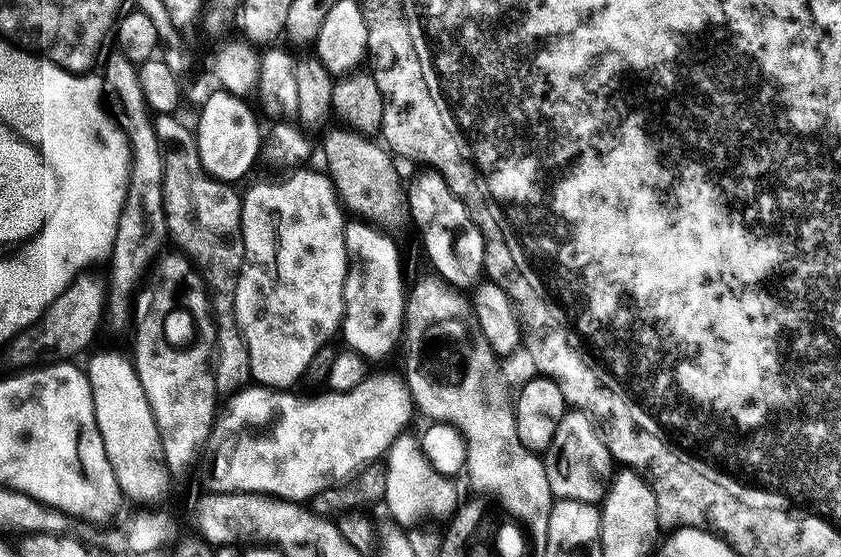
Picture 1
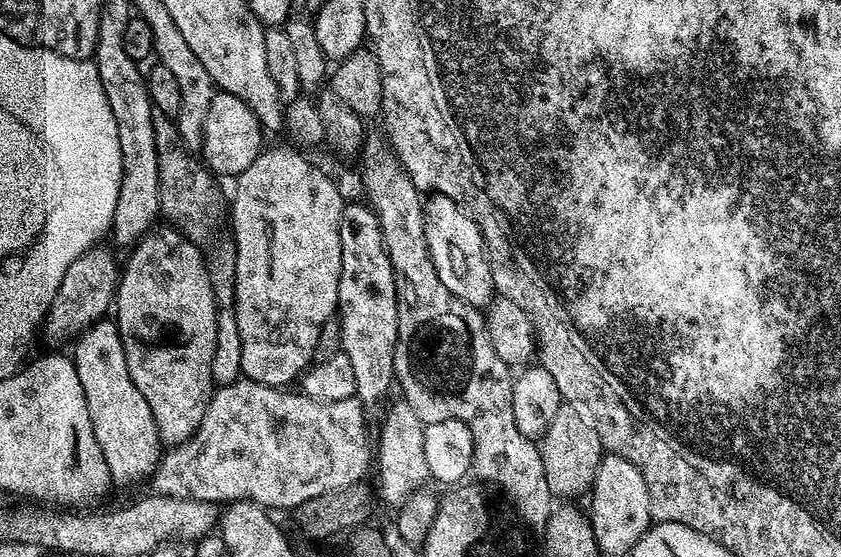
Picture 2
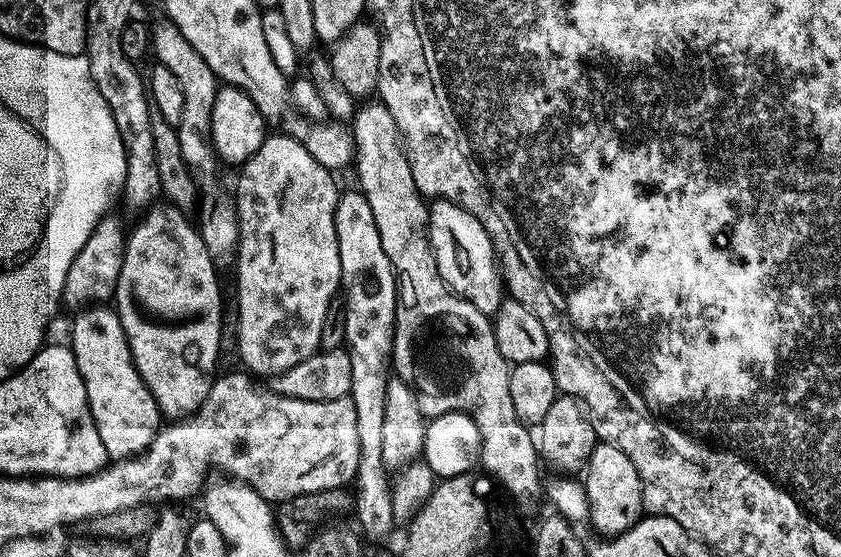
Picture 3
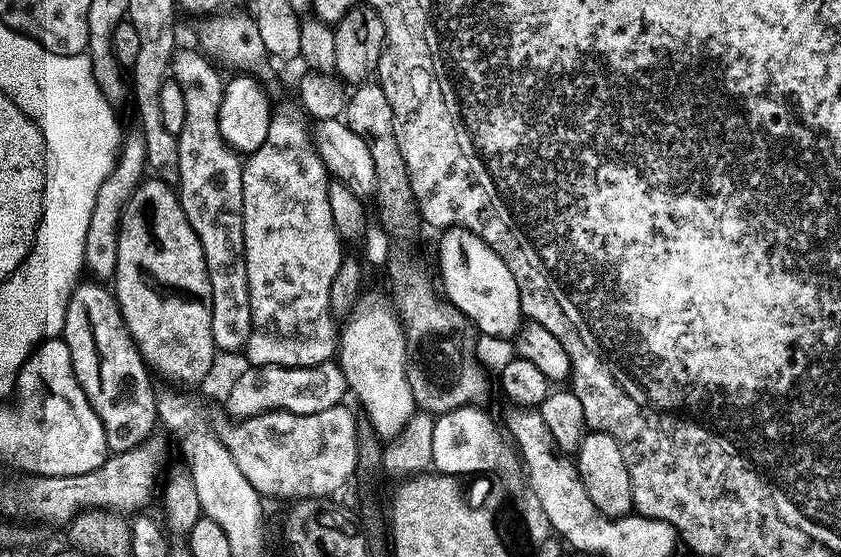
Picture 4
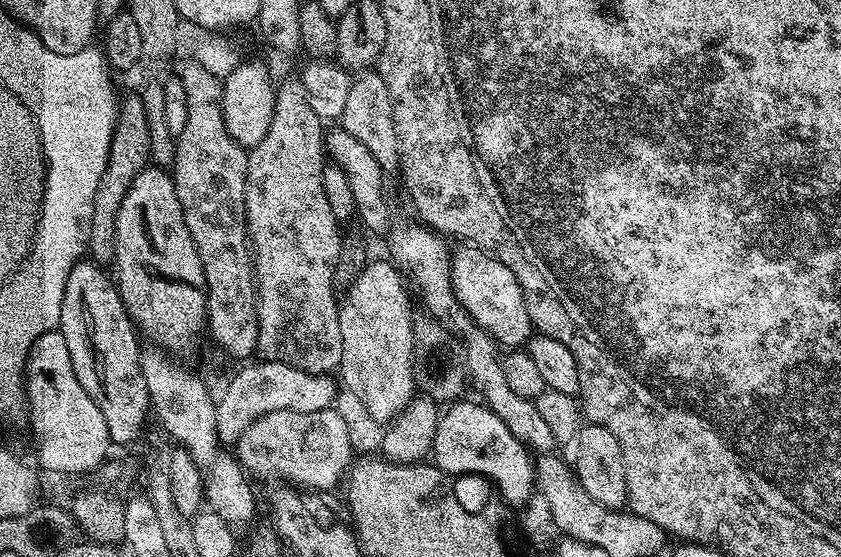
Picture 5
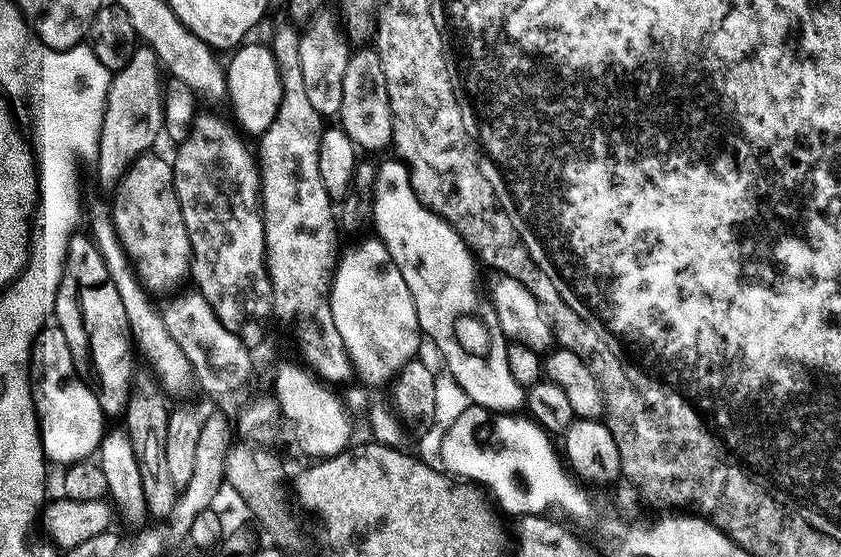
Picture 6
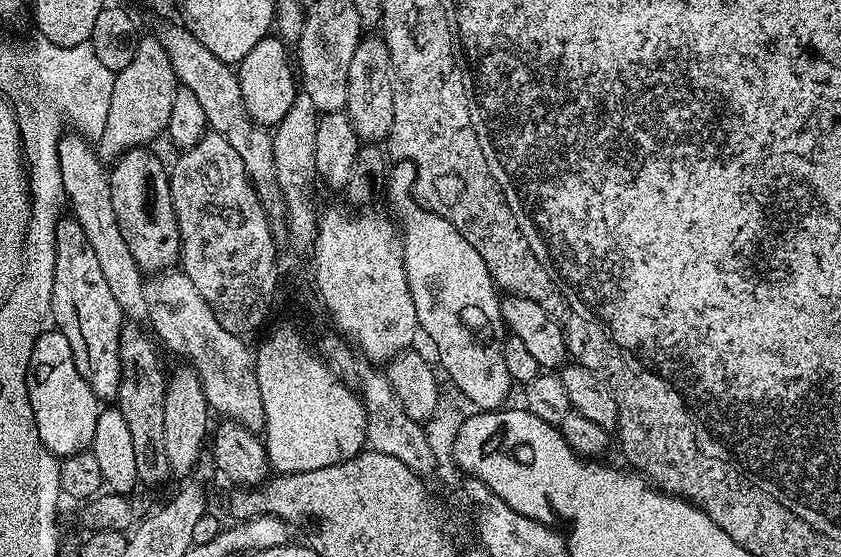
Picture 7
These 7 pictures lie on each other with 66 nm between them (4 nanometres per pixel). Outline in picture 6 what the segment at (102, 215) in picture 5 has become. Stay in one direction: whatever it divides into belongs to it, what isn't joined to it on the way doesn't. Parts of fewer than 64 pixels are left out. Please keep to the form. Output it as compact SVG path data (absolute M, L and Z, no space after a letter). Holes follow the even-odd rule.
M137 47L134 58L113 75L108 87L107 106L102 118L102 130L98 142L98 154L94 164L100 184L108 190L115 189L122 177L140 156L151 153L156 139L164 130L164 98L160 64L154 50Z

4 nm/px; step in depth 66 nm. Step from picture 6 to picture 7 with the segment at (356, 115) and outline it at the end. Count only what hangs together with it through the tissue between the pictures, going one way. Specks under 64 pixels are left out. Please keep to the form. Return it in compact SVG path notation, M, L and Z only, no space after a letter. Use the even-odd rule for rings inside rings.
M376 34L365 35L354 50L350 61L349 84L346 86L345 109L361 141L384 142L394 122L392 73L388 63L388 47L379 35L372 35Z

